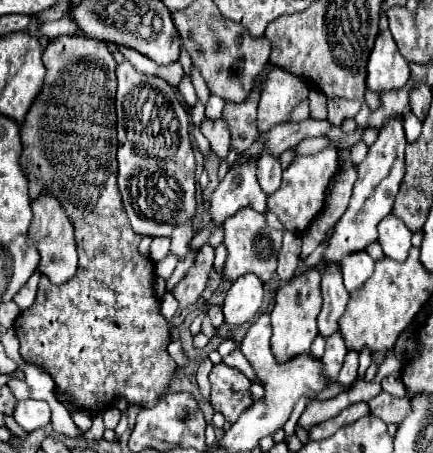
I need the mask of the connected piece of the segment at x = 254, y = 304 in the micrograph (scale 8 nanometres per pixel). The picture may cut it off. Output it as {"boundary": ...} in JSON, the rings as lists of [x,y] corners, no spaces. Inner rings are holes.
{"boundary":[[[255,273],[241,275],[227,291],[223,315],[229,325],[243,325],[253,321],[263,303],[263,281]]]}

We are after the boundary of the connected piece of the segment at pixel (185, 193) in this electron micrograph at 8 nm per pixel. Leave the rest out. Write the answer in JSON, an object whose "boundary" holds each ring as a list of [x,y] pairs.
{"boundary":[[[129,61],[117,65],[117,83],[119,191],[131,227],[155,237],[155,221],[193,221],[197,213],[195,153],[187,135],[187,113],[167,81],[135,71]]]}

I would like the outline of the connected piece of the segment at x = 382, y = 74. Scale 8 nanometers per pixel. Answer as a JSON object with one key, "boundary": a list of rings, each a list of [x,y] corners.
{"boundary":[[[381,31],[367,61],[367,89],[371,91],[399,89],[407,83],[407,79],[409,79],[407,59],[399,53],[399,47],[391,31]]]}

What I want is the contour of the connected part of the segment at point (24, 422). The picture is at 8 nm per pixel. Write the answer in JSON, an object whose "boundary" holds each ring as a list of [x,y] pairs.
{"boundary":[[[25,399],[25,401],[19,401],[15,411],[13,411],[13,417],[17,421],[17,425],[25,431],[25,433],[31,433],[35,429],[41,429],[41,427],[47,427],[49,425],[49,419],[51,419],[51,407],[45,403],[45,401],[35,401],[35,399]]]}

